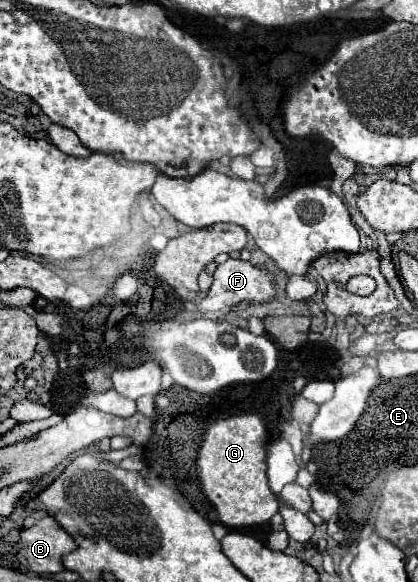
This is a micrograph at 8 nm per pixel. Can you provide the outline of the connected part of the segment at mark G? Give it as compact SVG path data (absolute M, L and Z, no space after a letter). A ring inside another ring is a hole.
M254 413L232 415L216 421L204 435L198 451L198 469L204 495L216 507L218 521L226 527L246 527L268 523L278 511L278 497L270 491L266 479L266 427Z

